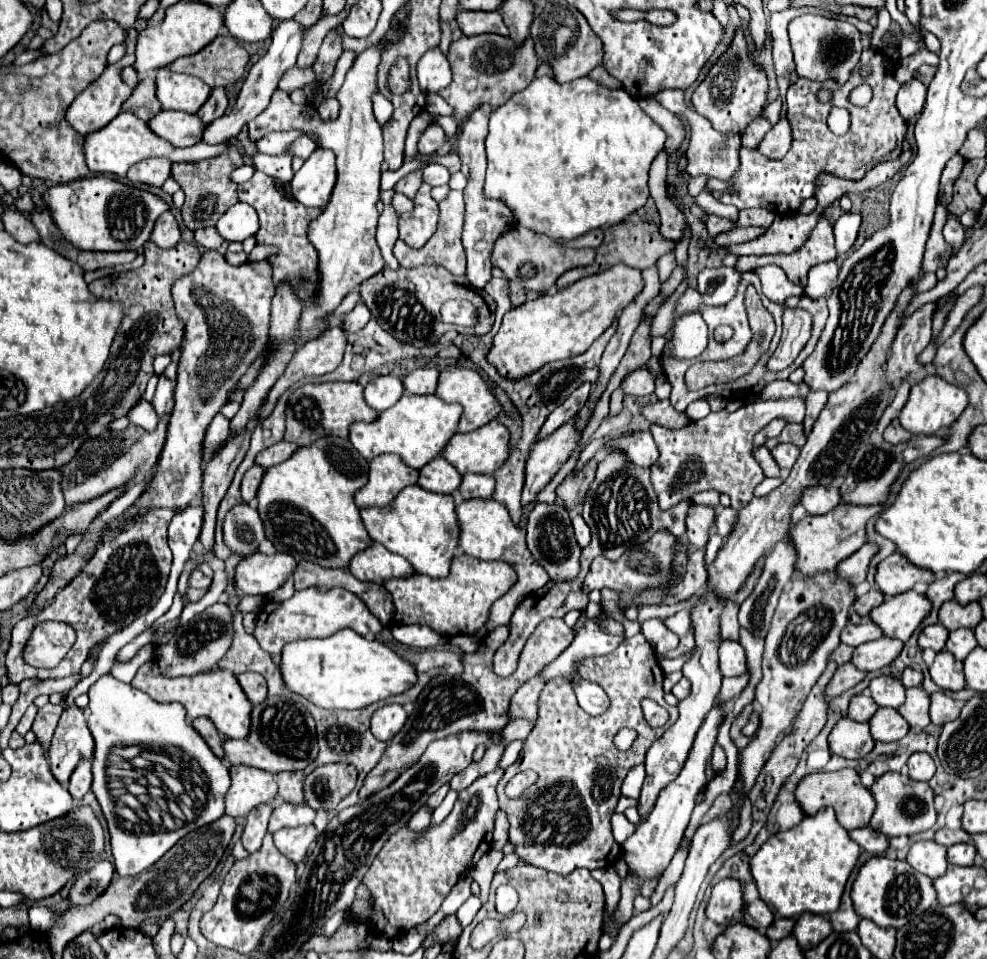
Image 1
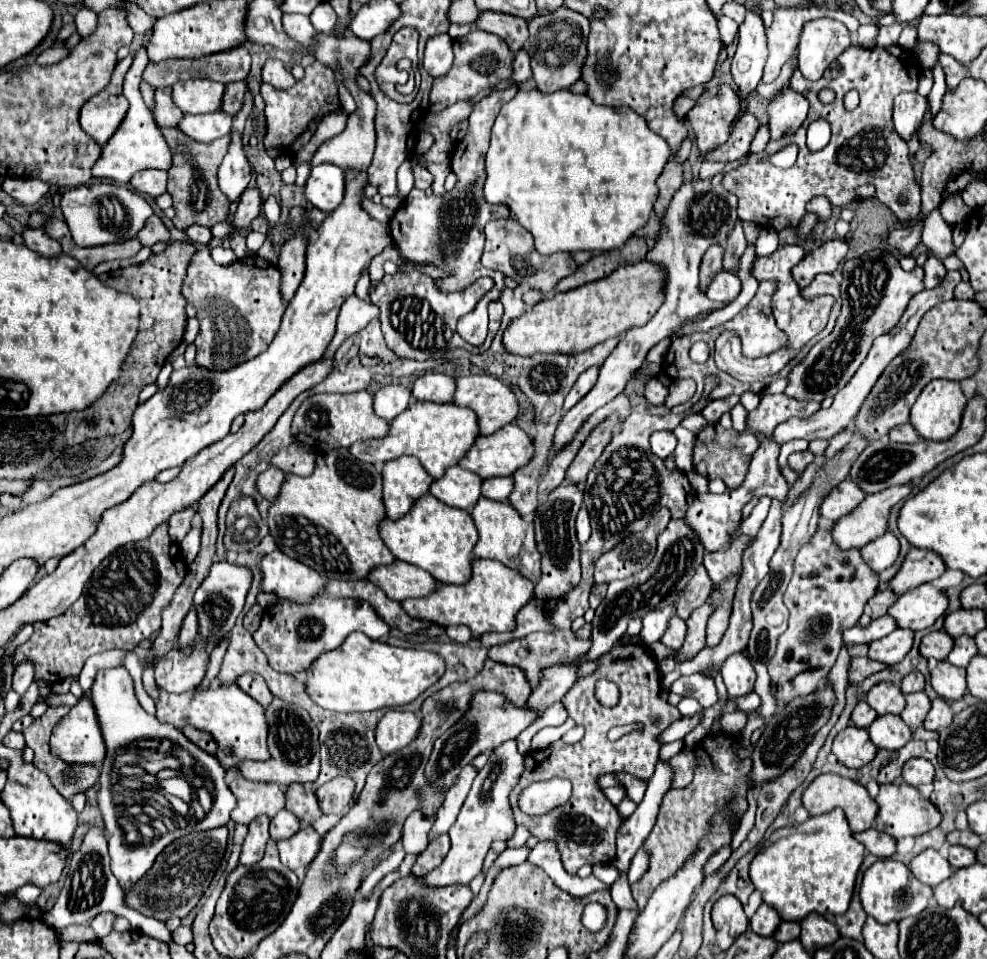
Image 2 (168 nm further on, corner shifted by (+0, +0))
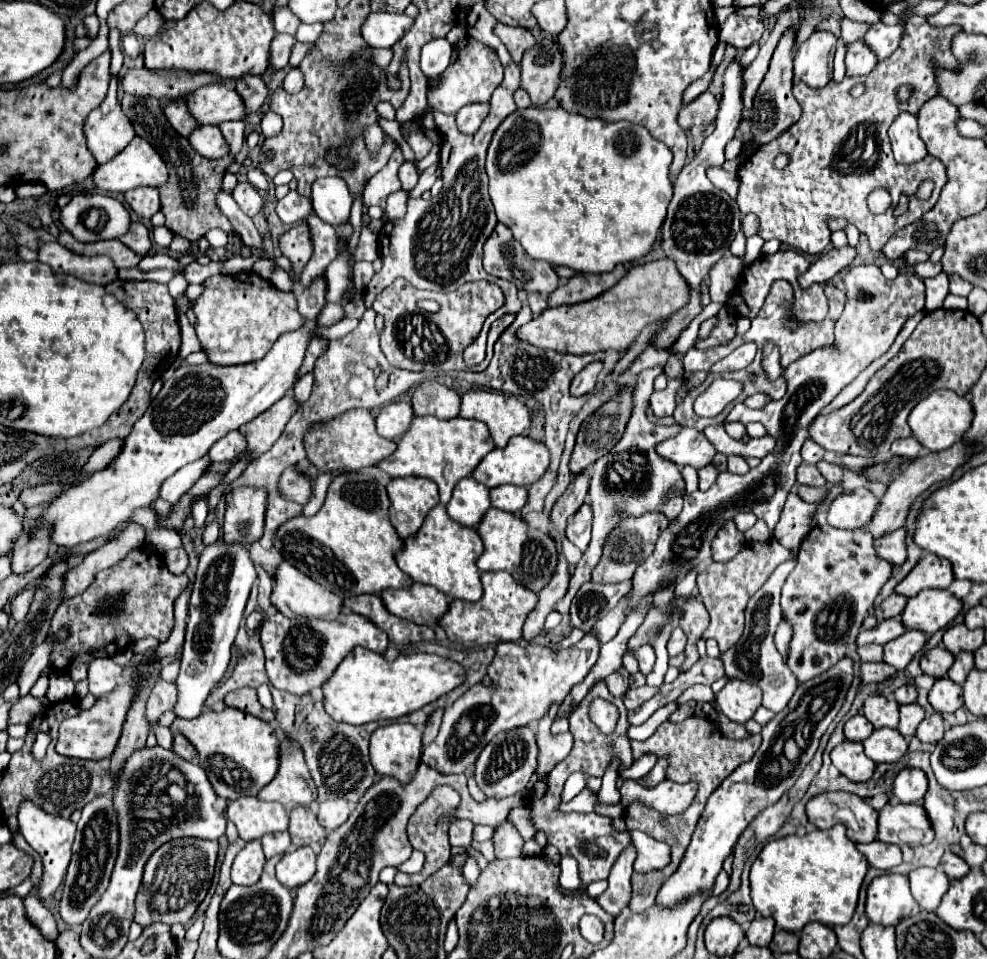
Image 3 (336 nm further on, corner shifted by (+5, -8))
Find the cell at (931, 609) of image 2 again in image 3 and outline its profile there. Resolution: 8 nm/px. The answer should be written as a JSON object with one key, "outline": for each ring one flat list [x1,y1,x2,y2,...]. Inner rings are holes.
{"outline":[[921,590,909,598,903,610,903,624,907,630,921,630,927,636,947,628,961,612,963,602,949,590]]}

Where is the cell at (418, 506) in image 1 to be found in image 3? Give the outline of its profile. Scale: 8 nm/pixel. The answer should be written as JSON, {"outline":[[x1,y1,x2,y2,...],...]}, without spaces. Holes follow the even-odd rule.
{"outline":[[437,504,427,514,417,536,405,540,403,550,397,554,397,564,415,582,435,586,443,594,449,594,451,600,459,598,477,602,483,596,481,570,477,568,477,558,481,554,483,554,483,542,477,530,457,524,447,516,445,504]]}

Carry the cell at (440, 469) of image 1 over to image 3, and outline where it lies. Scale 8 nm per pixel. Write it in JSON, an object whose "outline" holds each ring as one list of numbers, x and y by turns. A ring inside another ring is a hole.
{"outline":[[469,476,455,486,453,498,447,504,447,514,463,526,477,526,489,508,491,508,489,488,475,482]]}

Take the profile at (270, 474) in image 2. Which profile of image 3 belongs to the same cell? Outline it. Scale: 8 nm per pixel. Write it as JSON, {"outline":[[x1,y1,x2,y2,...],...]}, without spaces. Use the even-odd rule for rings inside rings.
{"outline":[[291,466,283,472,283,476,279,480,279,488,285,498,295,500,299,504,307,504,313,494,313,480,305,472]]}

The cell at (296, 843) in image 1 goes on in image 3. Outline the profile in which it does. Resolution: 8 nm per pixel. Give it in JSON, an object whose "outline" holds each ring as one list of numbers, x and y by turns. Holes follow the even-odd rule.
{"outline":[[307,846,285,852,281,862,277,864,277,880,289,890,303,886,307,880,311,880,313,874,315,874,315,852]]}

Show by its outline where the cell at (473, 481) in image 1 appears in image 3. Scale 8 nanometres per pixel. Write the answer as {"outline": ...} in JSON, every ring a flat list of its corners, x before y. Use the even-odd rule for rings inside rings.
{"outline":[[499,486,491,490,491,504,499,510,519,512,527,502,527,488,515,486]]}

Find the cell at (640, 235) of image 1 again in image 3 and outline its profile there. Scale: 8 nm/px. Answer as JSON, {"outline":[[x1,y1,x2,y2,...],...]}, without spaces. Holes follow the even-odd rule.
{"outline":[[617,266,615,272,607,272,607,274,599,274,599,276,587,276,587,274,575,274,573,278,569,278,563,286,559,286,557,290,553,290,547,296,549,308,555,306,563,306,563,304,579,304,579,302,587,302,597,298,599,294,607,292,611,286,617,284,619,278,623,278,627,270,623,266]]}

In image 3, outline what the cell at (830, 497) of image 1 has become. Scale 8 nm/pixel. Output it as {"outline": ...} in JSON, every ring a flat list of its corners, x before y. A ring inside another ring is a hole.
{"outline":[[857,488,849,494,843,492,831,502,827,522,843,530,863,528,875,516,877,506,879,506,879,500,865,488]]}

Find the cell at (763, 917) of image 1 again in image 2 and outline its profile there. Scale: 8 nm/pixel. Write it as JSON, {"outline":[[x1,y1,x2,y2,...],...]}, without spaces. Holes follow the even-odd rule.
{"outline":[[760,904,760,908,750,918,750,928,760,936,772,936,778,924,780,924,778,912,768,904]]}

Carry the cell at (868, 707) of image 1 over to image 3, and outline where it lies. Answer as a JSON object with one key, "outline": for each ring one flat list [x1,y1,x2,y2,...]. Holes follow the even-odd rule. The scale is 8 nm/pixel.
{"outline":[[857,714,853,716,851,720,847,720,845,724,845,738,847,740,853,740,853,742,863,742,871,736,873,732,873,724,865,720,863,714]]}

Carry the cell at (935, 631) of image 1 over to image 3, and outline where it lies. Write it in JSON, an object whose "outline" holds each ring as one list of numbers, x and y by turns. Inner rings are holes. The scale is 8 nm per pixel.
{"outline":[[937,646,933,650,927,650,921,658,921,670,933,678,943,678,947,676,955,656,947,652,943,646]]}

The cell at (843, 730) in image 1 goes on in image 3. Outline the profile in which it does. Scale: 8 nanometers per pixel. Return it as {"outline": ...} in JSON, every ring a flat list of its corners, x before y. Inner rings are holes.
{"outline":[[845,740,835,746,831,750,831,762,851,782,867,782,875,772,875,762,865,756,861,742]]}

